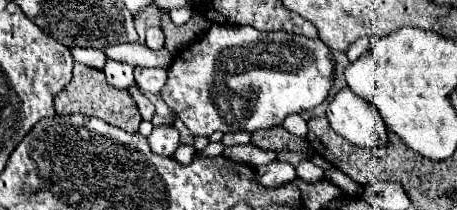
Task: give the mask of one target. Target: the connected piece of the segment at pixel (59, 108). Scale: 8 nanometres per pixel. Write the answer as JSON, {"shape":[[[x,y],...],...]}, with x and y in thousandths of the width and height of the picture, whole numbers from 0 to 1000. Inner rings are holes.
{"shape":[[[162,305],[158,333],[158,381],[140,410],[140,429],[123,457],[118,476],[118,514],[127,543],[162,543],[162,533],[179,533],[179,543],[201,543],[219,571],[232,571],[236,590],[267,610],[284,638],[302,629],[302,590],[306,590],[306,533],[298,514],[298,486],[280,457],[276,429],[258,429],[249,410],[241,410],[228,371],[223,333],[210,324],[193,324],[184,305]]]}

